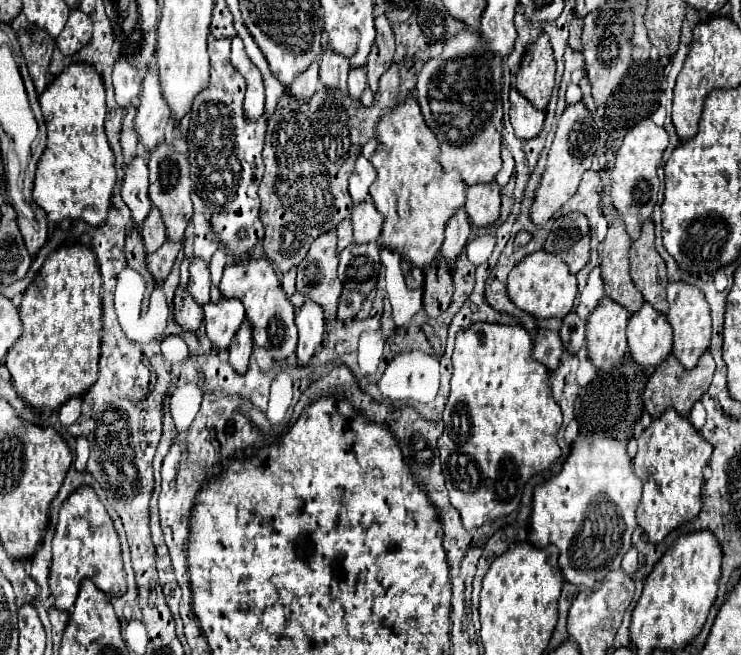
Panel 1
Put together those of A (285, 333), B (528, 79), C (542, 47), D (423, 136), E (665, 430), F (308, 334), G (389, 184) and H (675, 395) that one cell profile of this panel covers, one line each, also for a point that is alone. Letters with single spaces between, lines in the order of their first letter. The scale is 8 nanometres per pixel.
A
B C
D G
E
F
H

